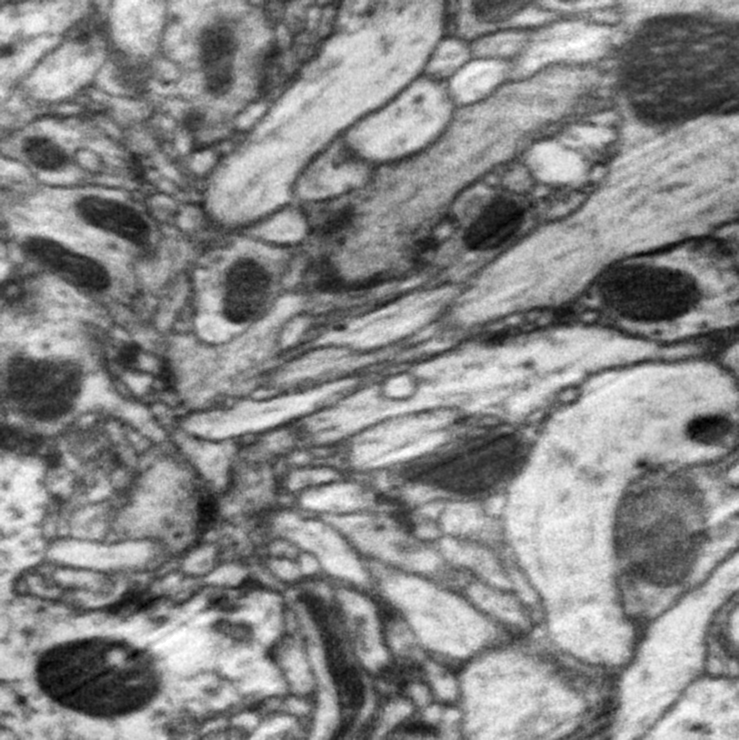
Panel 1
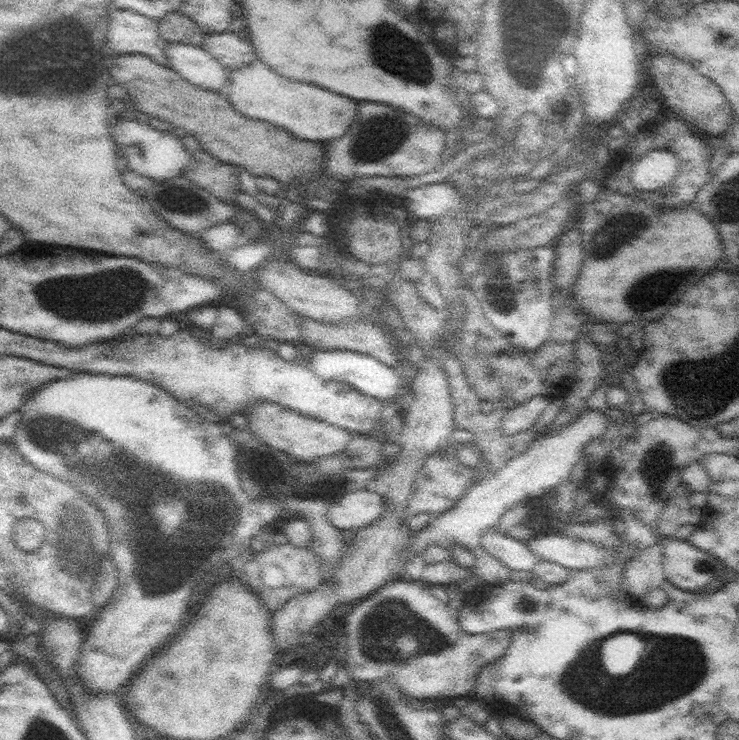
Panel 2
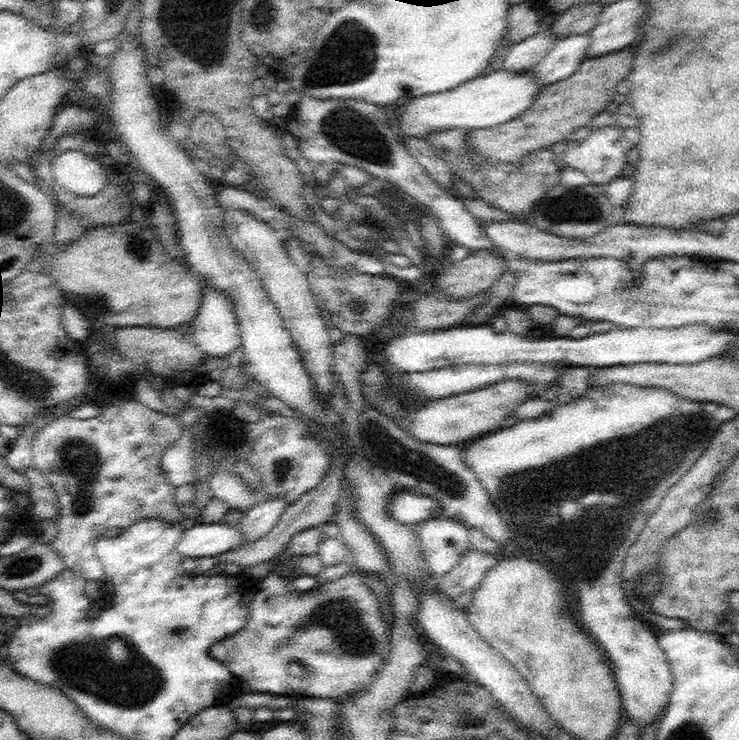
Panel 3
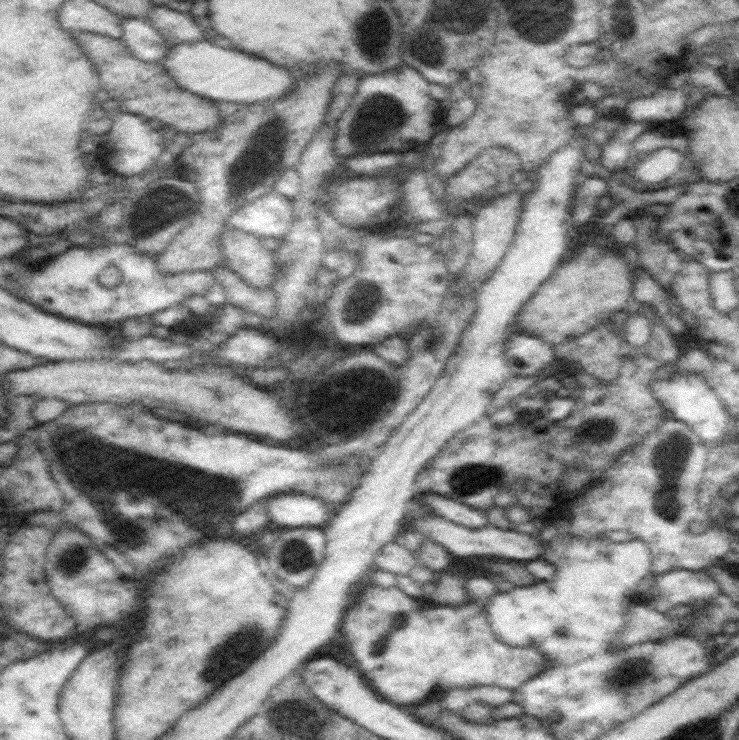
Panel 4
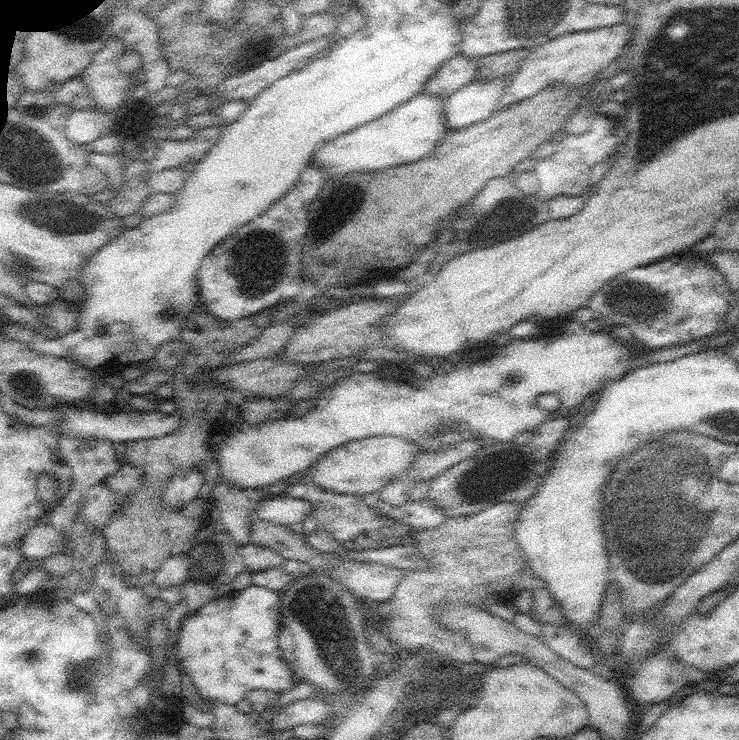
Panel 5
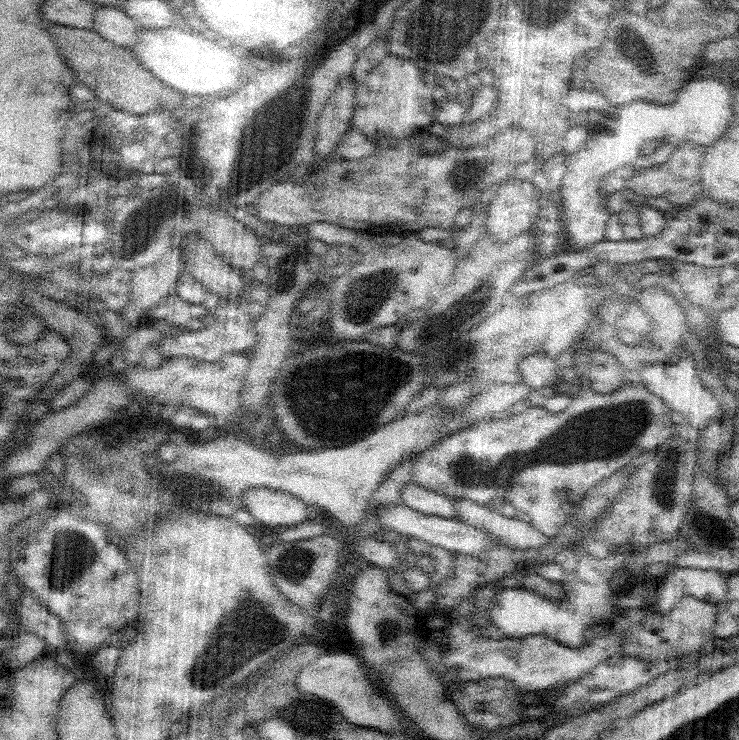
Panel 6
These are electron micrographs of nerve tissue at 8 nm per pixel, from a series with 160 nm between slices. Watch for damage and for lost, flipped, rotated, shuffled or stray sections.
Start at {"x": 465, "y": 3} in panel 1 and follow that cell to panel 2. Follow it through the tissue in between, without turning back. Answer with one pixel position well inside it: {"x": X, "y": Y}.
{"x": 208, "y": 6}

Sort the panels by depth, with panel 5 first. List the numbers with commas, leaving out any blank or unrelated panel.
5, 1, 2, 3, 4, 6

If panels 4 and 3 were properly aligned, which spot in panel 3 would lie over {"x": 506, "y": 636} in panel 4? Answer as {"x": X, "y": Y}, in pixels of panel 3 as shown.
{"x": 222, "y": 629}

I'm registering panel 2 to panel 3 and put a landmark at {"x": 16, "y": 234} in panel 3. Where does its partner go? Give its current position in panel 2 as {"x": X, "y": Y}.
{"x": 719, "y": 226}

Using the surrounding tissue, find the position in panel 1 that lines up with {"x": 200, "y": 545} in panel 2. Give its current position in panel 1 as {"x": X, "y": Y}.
{"x": 535, "y": 542}

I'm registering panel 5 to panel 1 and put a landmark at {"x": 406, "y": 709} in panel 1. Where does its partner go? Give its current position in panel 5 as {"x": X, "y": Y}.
{"x": 417, "y": 702}

